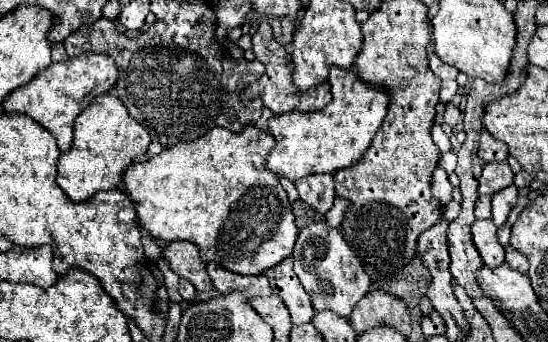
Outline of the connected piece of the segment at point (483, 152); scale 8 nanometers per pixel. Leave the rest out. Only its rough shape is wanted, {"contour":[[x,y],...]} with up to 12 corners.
{"contour":[[487,130],[479,138],[479,158],[483,162],[503,162],[507,146]]}

